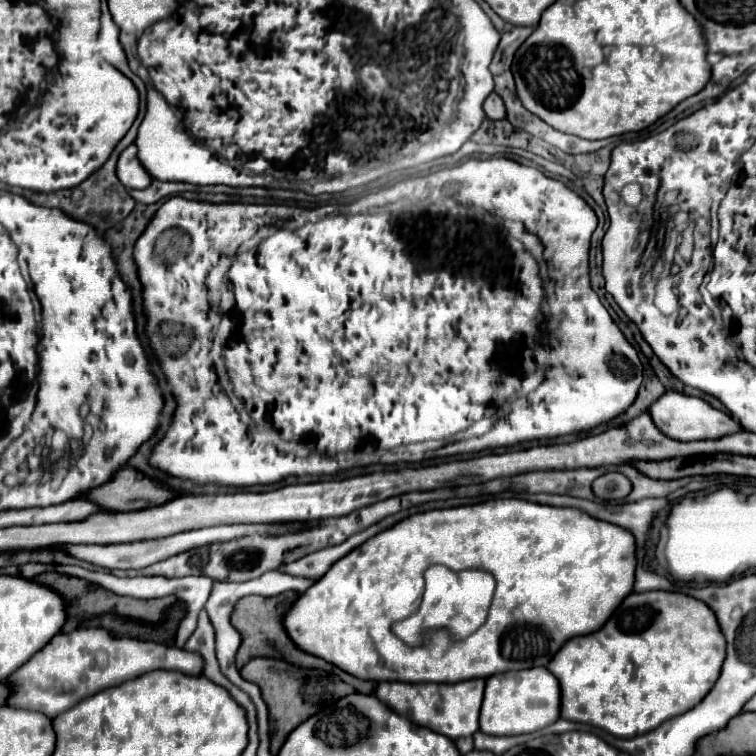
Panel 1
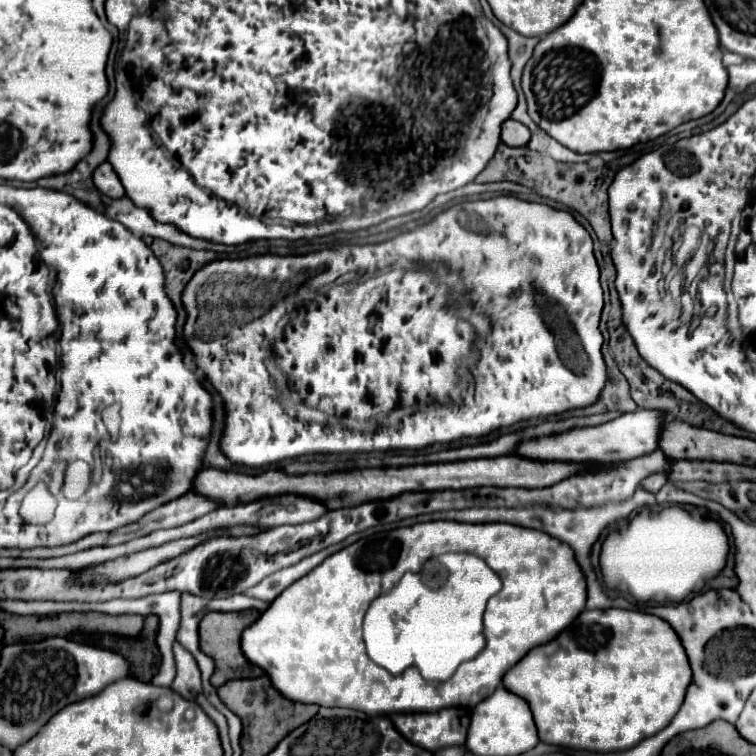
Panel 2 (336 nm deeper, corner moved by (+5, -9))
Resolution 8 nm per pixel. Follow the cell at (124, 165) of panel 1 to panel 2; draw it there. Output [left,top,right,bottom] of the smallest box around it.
[94,163,126,199]

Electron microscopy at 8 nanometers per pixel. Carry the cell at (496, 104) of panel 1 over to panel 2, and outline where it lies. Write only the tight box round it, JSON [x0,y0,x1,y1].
[502,119,532,147]

